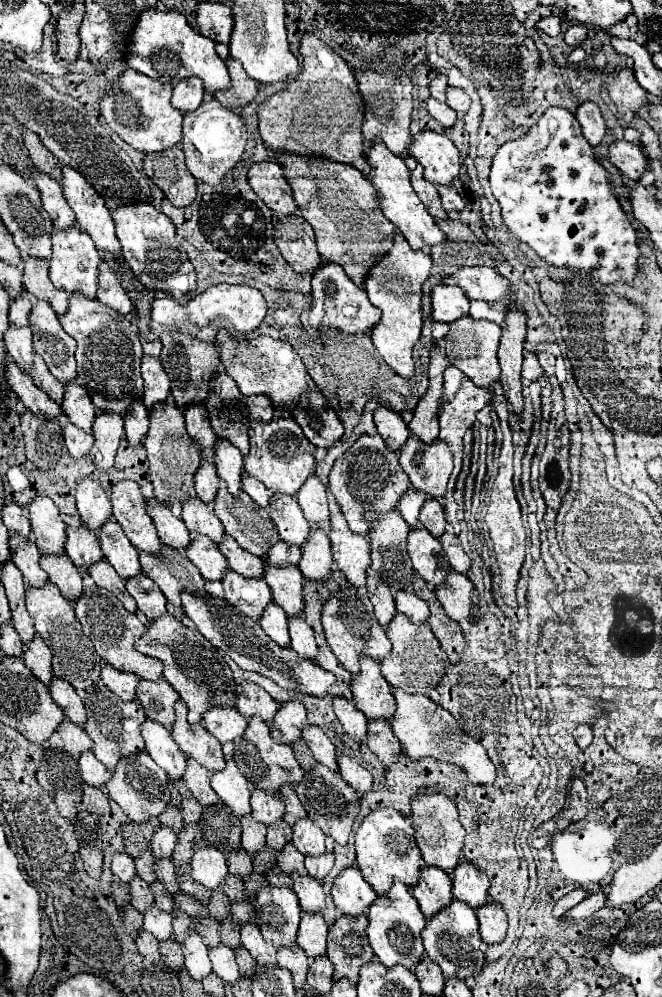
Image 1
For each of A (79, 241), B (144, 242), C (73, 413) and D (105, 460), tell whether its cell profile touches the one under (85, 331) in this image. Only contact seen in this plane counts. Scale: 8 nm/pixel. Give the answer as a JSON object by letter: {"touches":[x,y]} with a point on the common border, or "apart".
{"A":{"touches":[82,293]},"B":"apart","C":{"touches":[87,393]},"D":{"touches":[109,411]}}

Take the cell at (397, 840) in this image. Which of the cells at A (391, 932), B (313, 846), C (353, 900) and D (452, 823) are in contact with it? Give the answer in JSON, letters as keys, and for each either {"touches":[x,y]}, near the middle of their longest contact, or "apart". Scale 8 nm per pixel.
{"A":{"touches":[391,886]},"B":"apart","C":{"touches":[365,879]},"D":{"touches":[415,840]}}

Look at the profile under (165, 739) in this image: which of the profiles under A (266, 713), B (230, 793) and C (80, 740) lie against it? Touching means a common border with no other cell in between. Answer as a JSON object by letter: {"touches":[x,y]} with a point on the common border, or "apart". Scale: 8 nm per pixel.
{"A":"apart","B":"apart","C":"apart"}

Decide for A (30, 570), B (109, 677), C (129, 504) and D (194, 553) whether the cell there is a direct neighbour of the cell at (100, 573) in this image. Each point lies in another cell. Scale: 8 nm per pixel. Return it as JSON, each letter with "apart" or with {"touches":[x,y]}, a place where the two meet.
{"A":"apart","B":"apart","C":"apart","D":"apart"}

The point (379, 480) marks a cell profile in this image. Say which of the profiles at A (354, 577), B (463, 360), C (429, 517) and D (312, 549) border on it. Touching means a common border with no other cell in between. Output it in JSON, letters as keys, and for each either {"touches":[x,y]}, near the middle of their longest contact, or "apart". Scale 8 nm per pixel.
{"A":{"touches":[349,527]},"B":"apart","C":"apart","D":"apart"}

